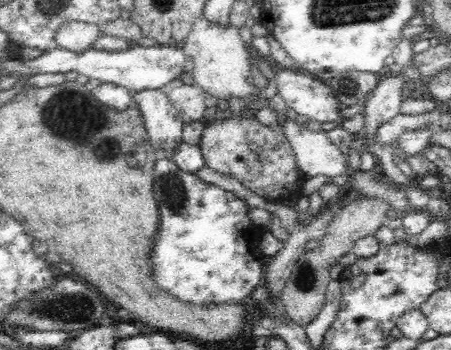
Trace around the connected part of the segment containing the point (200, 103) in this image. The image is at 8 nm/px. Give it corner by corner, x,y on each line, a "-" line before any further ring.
196,83
176,87
172,93
168,93
168,99
172,101
174,109
180,113
182,123
186,127
192,123
200,123
200,119
206,113
206,97
202,87
198,87

